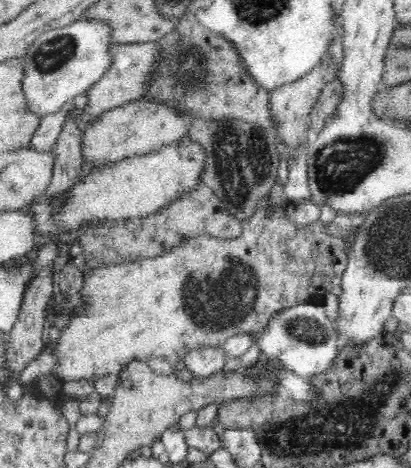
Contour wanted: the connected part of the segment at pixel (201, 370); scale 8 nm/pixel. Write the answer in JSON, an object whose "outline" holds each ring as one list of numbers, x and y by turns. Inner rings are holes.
{"outline":[[202,347,202,349,190,351,183,360,186,369,194,375,194,378,202,381,208,380,208,377,212,377,218,371,223,371,225,358,223,348]]}

